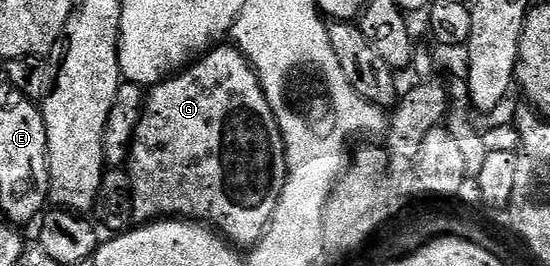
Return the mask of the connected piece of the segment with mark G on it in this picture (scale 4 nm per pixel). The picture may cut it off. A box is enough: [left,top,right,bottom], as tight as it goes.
[129,45,285,249]

